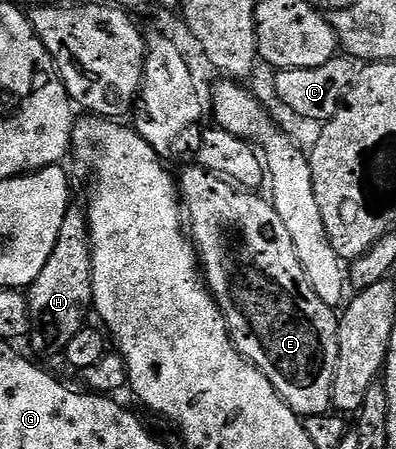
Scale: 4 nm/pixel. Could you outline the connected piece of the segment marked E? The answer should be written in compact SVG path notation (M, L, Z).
M187 165L182 168L183 176L177 179L179 198L182 210L185 212L186 222L189 224L189 235L195 244L197 258L201 264L201 274L223 312L223 319L227 323L227 331L235 342L235 347L275 386L275 392L294 409L296 415L326 415L332 410L333 377L337 373L337 357L339 356L339 315L321 297L317 297L313 285L309 285L309 277L305 277L305 269L301 269L301 261L297 261L297 249L293 249L293 240L289 237L281 217L277 217L277 209L266 198L251 189L235 186L234 183L223 178L222 175L212 175L204 167Z

